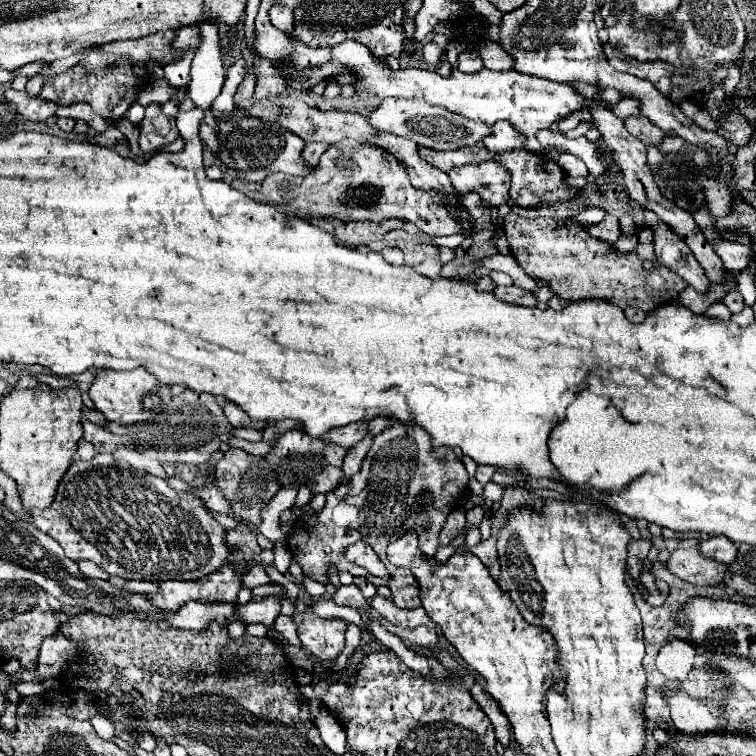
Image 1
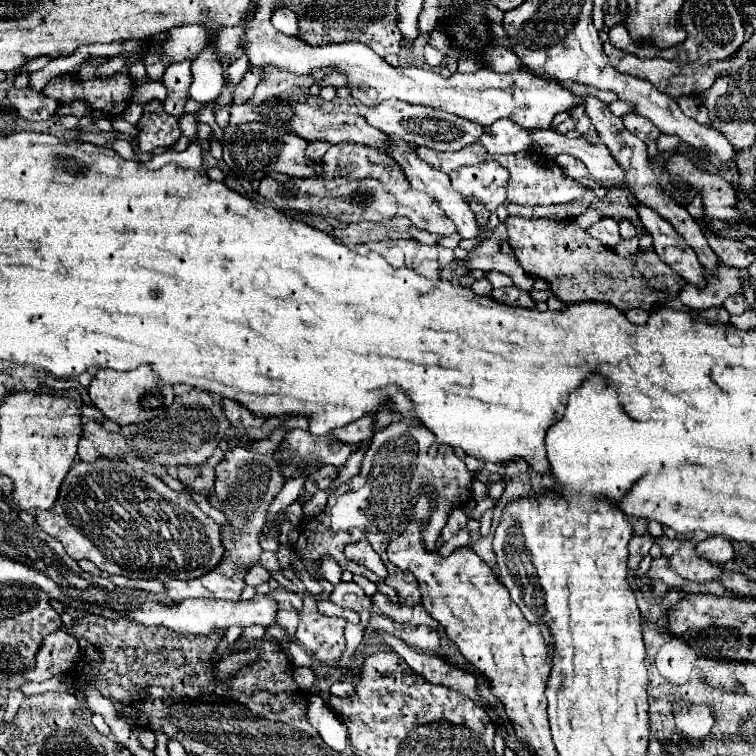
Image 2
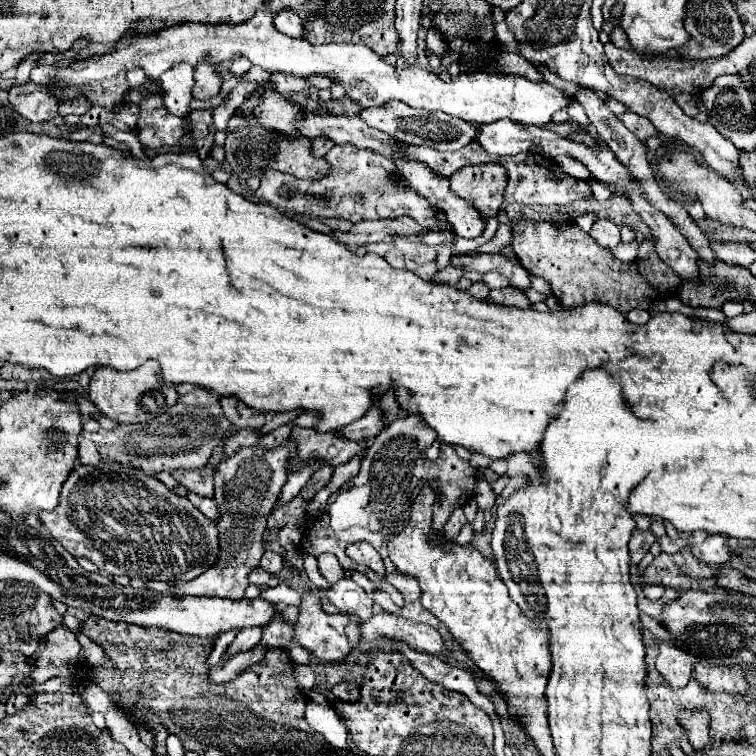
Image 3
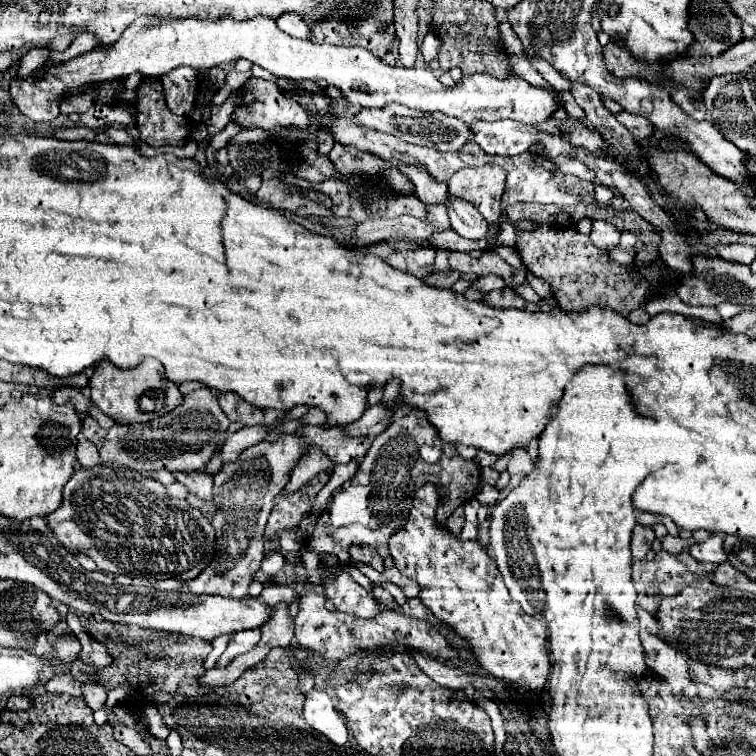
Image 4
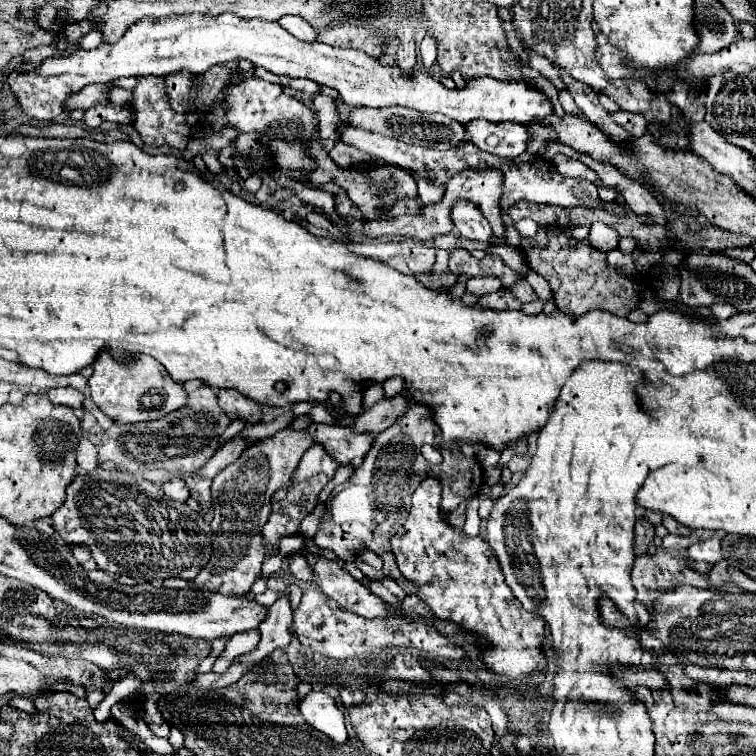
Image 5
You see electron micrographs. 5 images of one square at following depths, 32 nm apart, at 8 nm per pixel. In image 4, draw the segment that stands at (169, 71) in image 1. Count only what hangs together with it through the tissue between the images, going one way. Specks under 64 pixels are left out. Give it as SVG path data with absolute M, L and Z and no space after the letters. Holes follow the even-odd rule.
M176 68L176 72L161 76L160 81L168 108L176 114L188 116L196 102L196 72L192 72L192 68Z

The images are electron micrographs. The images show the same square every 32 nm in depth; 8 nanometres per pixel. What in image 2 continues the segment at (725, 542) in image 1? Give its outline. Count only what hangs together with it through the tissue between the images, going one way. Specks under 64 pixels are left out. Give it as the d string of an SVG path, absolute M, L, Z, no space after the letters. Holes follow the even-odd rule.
M710 536L696 544L696 554L712 564L728 564L734 556L730 540L724 536Z

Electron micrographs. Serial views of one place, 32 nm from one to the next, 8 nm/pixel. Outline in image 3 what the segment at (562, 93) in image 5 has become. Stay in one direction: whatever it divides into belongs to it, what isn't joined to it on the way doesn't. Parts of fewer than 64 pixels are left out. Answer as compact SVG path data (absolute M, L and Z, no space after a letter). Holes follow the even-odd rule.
M574 99L567 107L567 113L570 117L570 120L576 122L578 128L588 131L590 128L590 122L588 117L580 104L578 104Z

